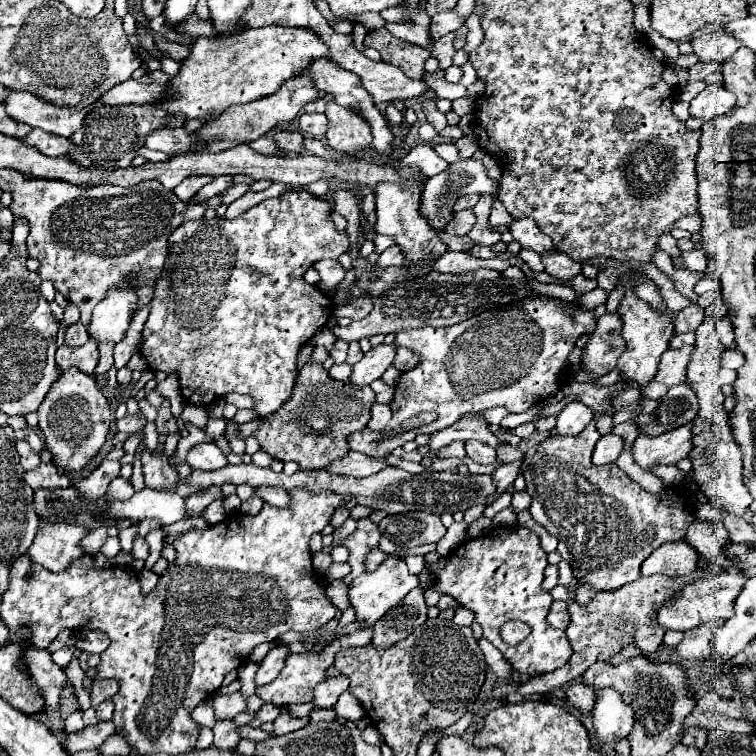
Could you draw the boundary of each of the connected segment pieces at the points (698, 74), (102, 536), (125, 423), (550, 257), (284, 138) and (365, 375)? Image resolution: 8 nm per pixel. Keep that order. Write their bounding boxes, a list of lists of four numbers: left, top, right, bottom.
[[688,63,722,83],[80,526,108,555],[116,415,146,433],[542,251,582,279],[274,129,306,155],[350,345,396,387]]

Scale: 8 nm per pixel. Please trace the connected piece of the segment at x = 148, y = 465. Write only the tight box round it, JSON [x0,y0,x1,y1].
[142,449,180,491]

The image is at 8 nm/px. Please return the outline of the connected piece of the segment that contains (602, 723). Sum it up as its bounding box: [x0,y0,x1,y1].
[594,687,636,741]

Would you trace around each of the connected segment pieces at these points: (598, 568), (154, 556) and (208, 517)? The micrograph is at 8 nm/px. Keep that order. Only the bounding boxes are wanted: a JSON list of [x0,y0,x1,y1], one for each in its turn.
[[523,421,696,605],[145,529,164,570],[203,500,227,524]]

